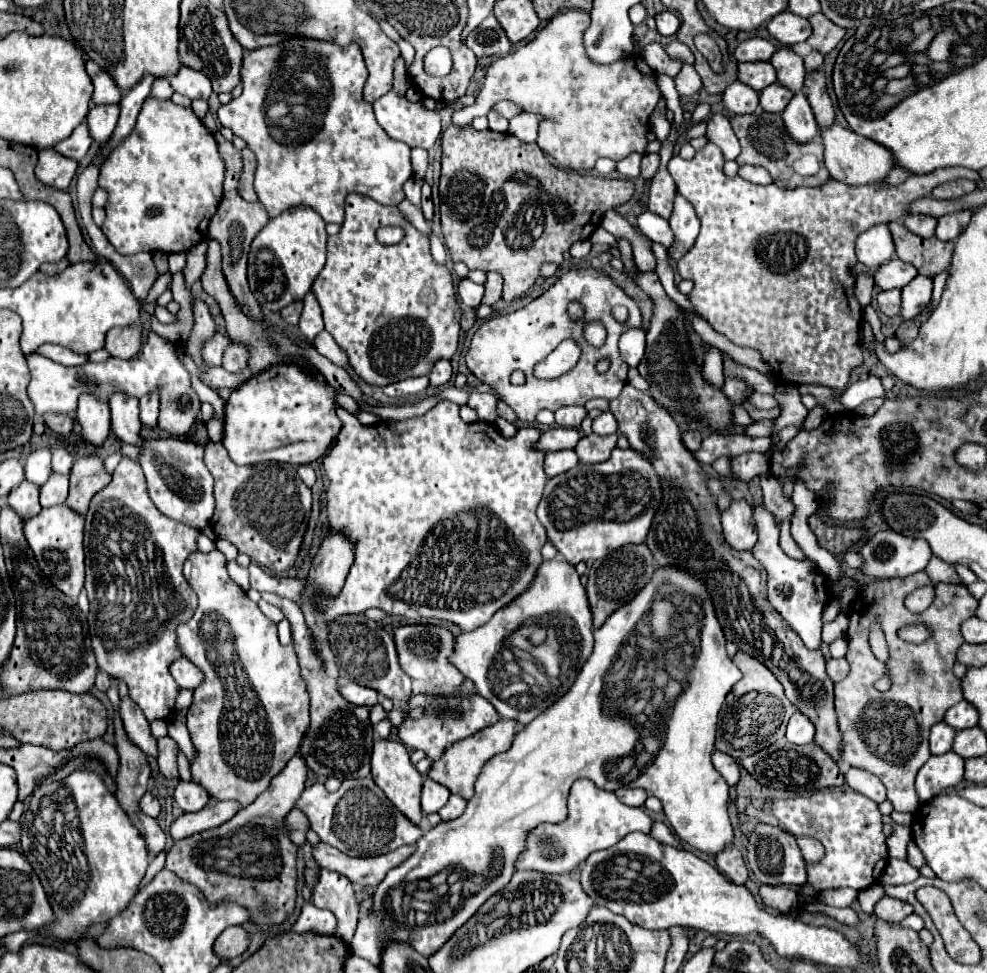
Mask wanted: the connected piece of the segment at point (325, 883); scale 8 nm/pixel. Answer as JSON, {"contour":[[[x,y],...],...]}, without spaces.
{"contour":[[[321,870],[319,882],[313,890],[313,904],[331,910],[339,920],[335,936],[343,938],[343,942],[351,942],[359,922],[359,900],[351,882],[337,872]]]}

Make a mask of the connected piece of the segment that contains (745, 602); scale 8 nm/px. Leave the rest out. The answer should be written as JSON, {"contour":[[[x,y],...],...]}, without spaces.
{"contour":[[[625,384],[623,392],[609,404],[617,418],[619,432],[629,440],[633,450],[651,458],[655,470],[659,470],[659,476],[663,478],[663,504],[657,510],[645,542],[653,558],[663,568],[675,566],[705,582],[725,638],[735,642],[741,652],[749,652],[755,660],[763,662],[775,674],[783,684],[789,702],[815,724],[815,744],[835,762],[841,762],[843,738],[839,734],[841,730],[833,704],[833,682],[825,672],[825,658],[821,650],[809,650],[801,638],[787,628],[779,614],[771,610],[767,602],[767,574],[753,554],[737,552],[727,546],[721,534],[719,510],[705,486],[707,476],[693,454],[683,446],[679,426],[671,412],[631,384]]]}

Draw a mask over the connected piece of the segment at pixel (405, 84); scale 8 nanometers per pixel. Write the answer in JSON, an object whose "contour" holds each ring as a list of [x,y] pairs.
{"contour":[[[403,56],[397,58],[395,62],[395,82],[393,82],[393,90],[399,92],[399,94],[405,94],[405,90],[411,86],[409,78],[407,78],[407,72],[405,72],[405,60]]]}

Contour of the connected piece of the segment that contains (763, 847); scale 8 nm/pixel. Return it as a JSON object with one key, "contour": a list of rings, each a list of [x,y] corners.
{"contour":[[[761,822],[755,826],[755,830],[747,838],[747,864],[761,884],[799,886],[807,882],[805,860],[797,846],[797,838],[787,830],[781,830],[779,826],[761,824]]]}

